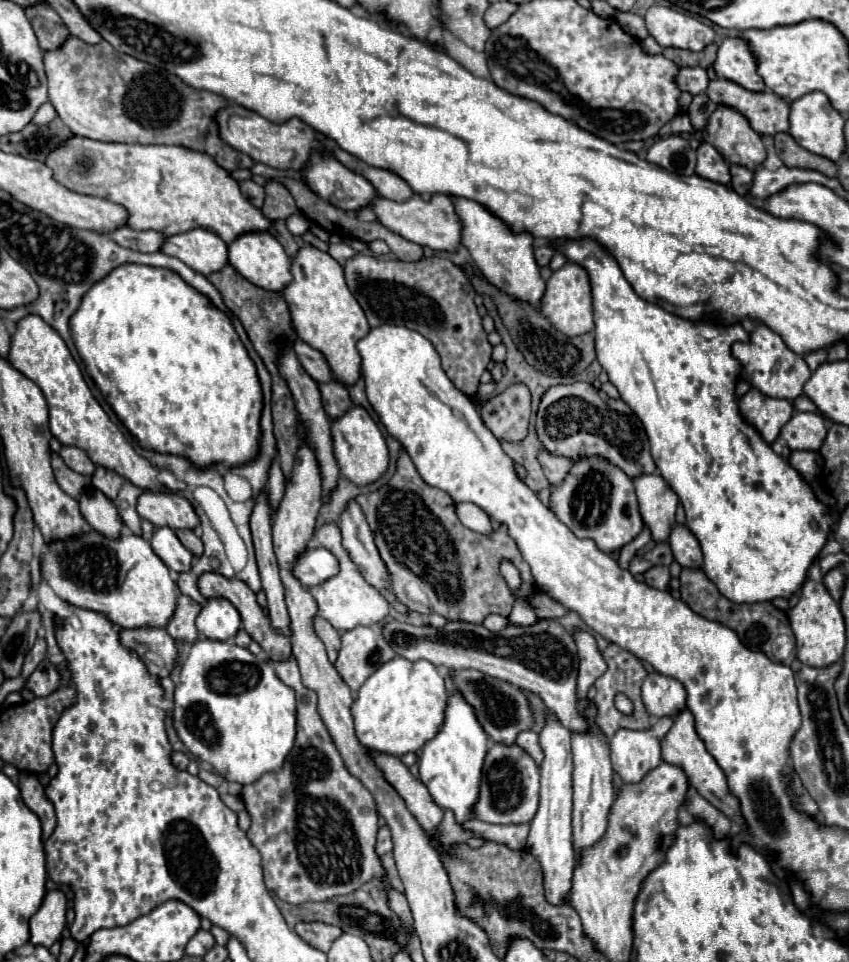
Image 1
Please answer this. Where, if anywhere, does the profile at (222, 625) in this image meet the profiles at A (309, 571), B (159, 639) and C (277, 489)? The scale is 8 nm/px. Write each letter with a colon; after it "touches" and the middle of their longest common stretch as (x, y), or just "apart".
A: apart
B: apart
C: apart

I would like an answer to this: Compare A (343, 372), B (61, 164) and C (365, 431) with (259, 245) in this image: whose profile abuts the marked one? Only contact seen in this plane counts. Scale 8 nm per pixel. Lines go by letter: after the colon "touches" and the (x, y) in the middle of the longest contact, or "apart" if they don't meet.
A: touches (291, 274)
B: touches (251, 232)
C: apart

